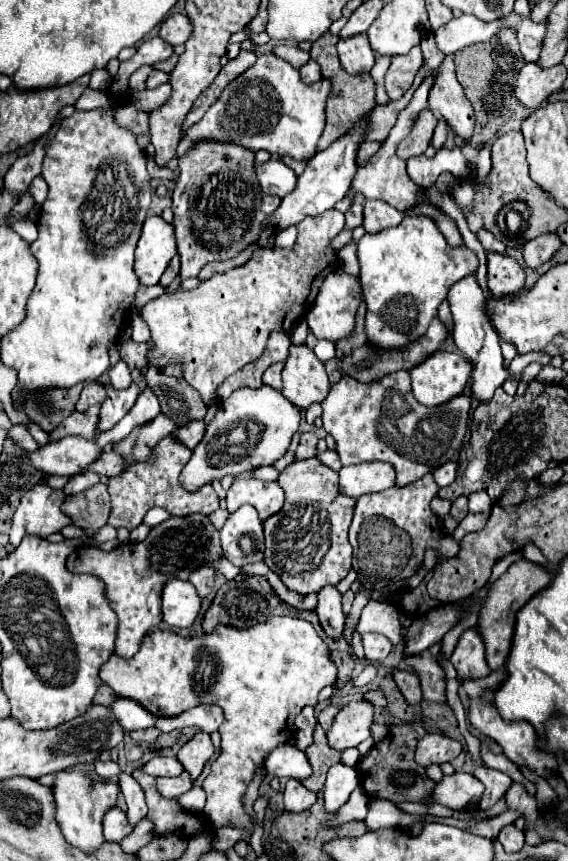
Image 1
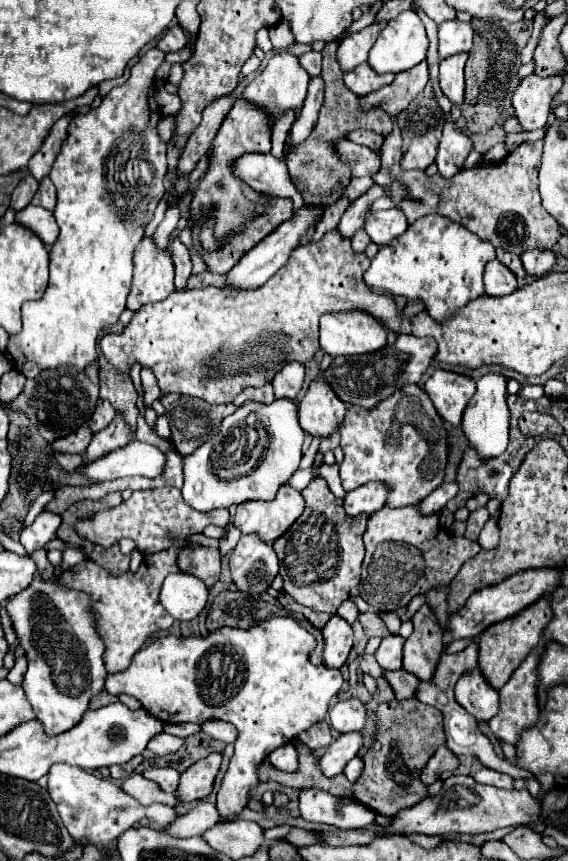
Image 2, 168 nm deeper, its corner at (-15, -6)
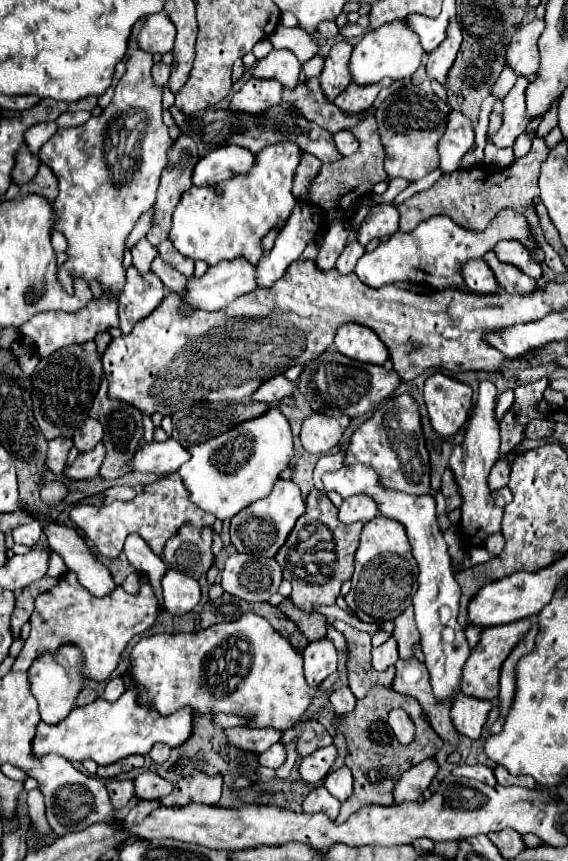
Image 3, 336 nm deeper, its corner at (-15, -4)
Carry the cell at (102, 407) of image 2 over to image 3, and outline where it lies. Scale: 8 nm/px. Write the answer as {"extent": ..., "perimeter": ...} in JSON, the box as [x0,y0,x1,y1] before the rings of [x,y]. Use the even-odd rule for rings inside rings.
{"extent":[73,419,103,453],"perimeter":[[[87,419],[85,421],[85,425],[79,429],[79,431],[75,431],[75,435],[73,435],[73,445],[79,449],[79,453],[83,453],[83,451],[91,451],[99,441],[101,441],[101,437],[103,437],[103,427],[101,427],[101,423],[97,421],[97,419]]]}

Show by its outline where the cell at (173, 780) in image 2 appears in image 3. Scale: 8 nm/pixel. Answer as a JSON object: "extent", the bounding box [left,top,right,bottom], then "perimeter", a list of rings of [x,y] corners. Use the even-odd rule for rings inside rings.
{"extent":[133,771,173,799],"perimeter":[[[143,771],[141,775],[137,775],[133,779],[133,787],[135,787],[137,799],[163,799],[173,789],[169,781],[161,779],[157,773],[151,773],[151,771]]]}

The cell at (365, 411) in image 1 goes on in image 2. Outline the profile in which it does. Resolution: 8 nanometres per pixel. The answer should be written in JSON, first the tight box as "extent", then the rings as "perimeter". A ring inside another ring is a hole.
{"extent":[337,383,451,507],"perimeter":[[[415,383],[395,391],[395,395],[389,395],[373,409],[349,407],[337,431],[345,453],[341,481],[347,491],[369,481],[383,481],[391,487],[387,505],[405,507],[425,499],[445,479],[451,451],[449,433],[443,417],[435,413],[429,395]]]}

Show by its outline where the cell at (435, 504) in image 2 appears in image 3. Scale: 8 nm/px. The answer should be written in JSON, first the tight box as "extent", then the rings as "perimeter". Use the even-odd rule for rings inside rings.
{"extent":[323,465,471,701],"perimeter":[[[343,465],[339,471],[325,473],[323,485],[327,491],[337,491],[343,499],[353,495],[367,495],[371,497],[379,513],[383,517],[399,521],[405,531],[407,539],[411,543],[411,555],[417,561],[419,575],[417,583],[419,589],[413,597],[413,609],[415,609],[415,623],[421,633],[421,649],[425,655],[425,665],[429,671],[429,681],[433,687],[433,695],[437,701],[455,699],[461,693],[461,669],[471,655],[471,647],[467,645],[463,627],[457,623],[457,611],[459,611],[459,585],[455,581],[455,575],[451,571],[451,557],[447,553],[447,545],[443,539],[443,533],[439,531],[437,519],[435,519],[435,499],[433,495],[407,495],[399,493],[395,489],[387,489],[379,483],[379,475],[375,469],[369,469],[367,465]]]}

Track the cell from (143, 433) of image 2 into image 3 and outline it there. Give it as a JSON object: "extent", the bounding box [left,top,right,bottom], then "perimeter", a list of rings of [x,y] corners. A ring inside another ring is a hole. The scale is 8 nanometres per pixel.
{"extent":[177,409,293,521],"perimeter":[[[271,409],[257,419],[245,421],[239,427],[205,441],[203,445],[193,445],[189,451],[191,459],[183,463],[177,473],[191,491],[191,501],[219,521],[225,521],[249,503],[271,493],[279,473],[287,469],[287,463],[293,457],[293,435],[283,413]]]}

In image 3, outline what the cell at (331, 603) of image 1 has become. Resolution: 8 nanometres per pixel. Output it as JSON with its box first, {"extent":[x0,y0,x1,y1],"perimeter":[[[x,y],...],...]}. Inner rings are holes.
{"extent":[303,637,337,685],"perimeter":[[[325,637],[323,641],[309,643],[303,651],[303,667],[305,667],[305,677],[307,685],[321,685],[331,673],[337,669],[337,651],[333,643]]]}

